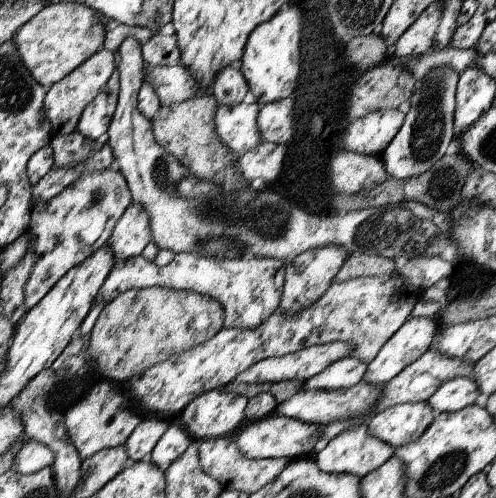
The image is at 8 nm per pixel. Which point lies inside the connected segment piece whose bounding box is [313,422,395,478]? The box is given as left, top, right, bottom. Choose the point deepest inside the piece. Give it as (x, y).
(355, 451)

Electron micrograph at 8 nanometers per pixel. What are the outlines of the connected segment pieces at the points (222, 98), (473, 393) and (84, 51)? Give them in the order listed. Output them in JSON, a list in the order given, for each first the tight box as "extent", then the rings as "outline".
[{"extent":[211,64,250,106],"outline":[[[239,64],[222,68],[216,76],[216,84],[211,93],[220,106],[238,106],[250,99],[250,88]]]},{"extent":[427,376,479,414],"outline":[[[471,376],[458,377],[441,384],[427,401],[439,414],[462,410],[466,406],[474,404],[479,395],[478,384],[475,384]]]},{"extent":[13,1,107,88],"outline":[[[61,1],[58,4],[51,4],[42,8],[13,36],[22,64],[28,68],[36,82],[39,82],[45,88],[51,87],[102,48],[107,31],[102,24],[102,18],[103,15],[100,12],[82,3]]]}]

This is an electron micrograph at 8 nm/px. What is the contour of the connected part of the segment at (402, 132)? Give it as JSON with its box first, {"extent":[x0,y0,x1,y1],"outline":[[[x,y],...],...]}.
{"extent":[380,66,459,180],"outline":[[[440,66],[436,70],[428,70],[424,80],[416,81],[414,92],[404,106],[403,125],[380,156],[388,176],[400,180],[420,176],[451,151],[458,81],[459,73],[452,66]]]}

